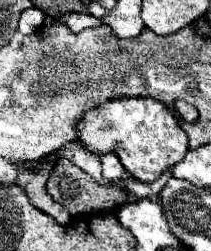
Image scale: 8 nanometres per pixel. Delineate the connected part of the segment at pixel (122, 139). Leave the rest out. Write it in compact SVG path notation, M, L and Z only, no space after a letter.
M144 97L108 101L88 111L78 125L78 139L98 155L114 151L126 171L142 183L156 181L166 167L176 165L188 151L188 137L174 113L160 101Z

